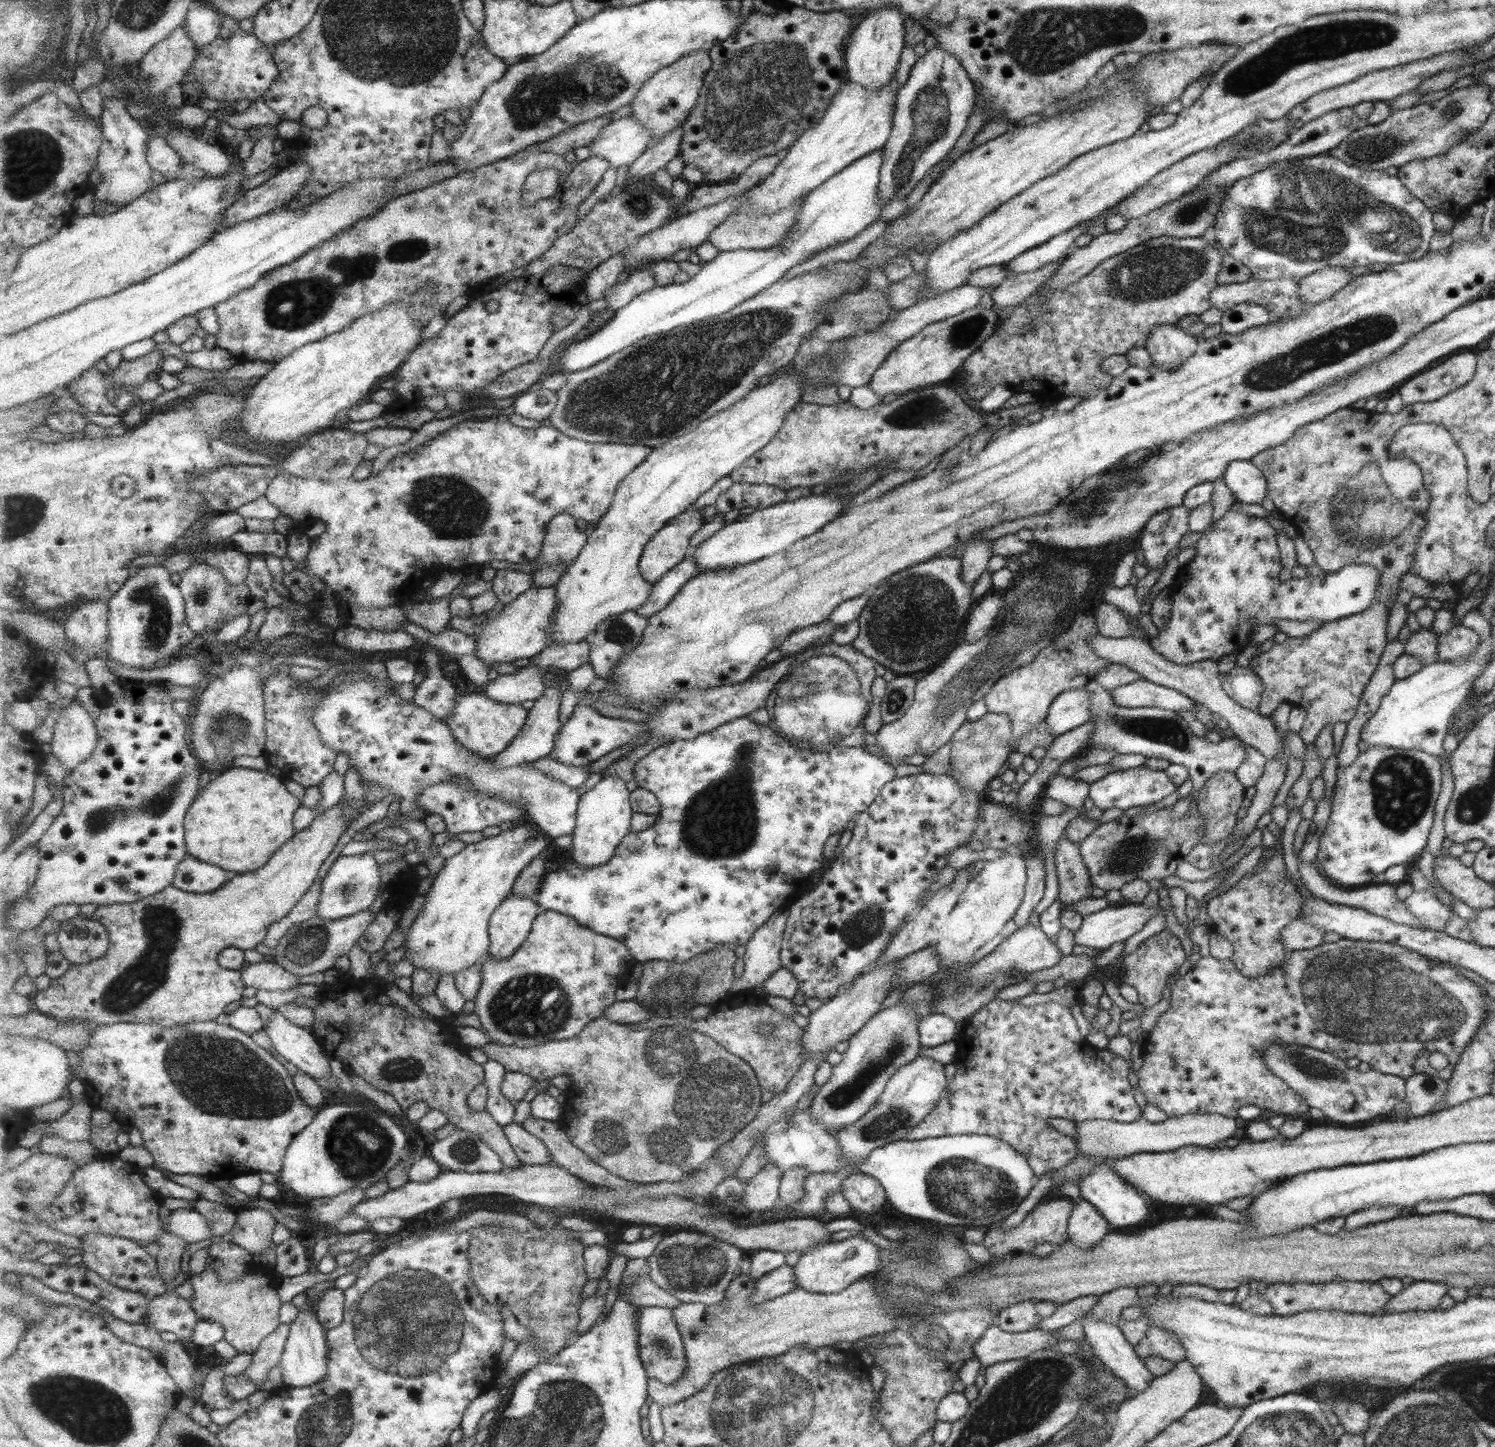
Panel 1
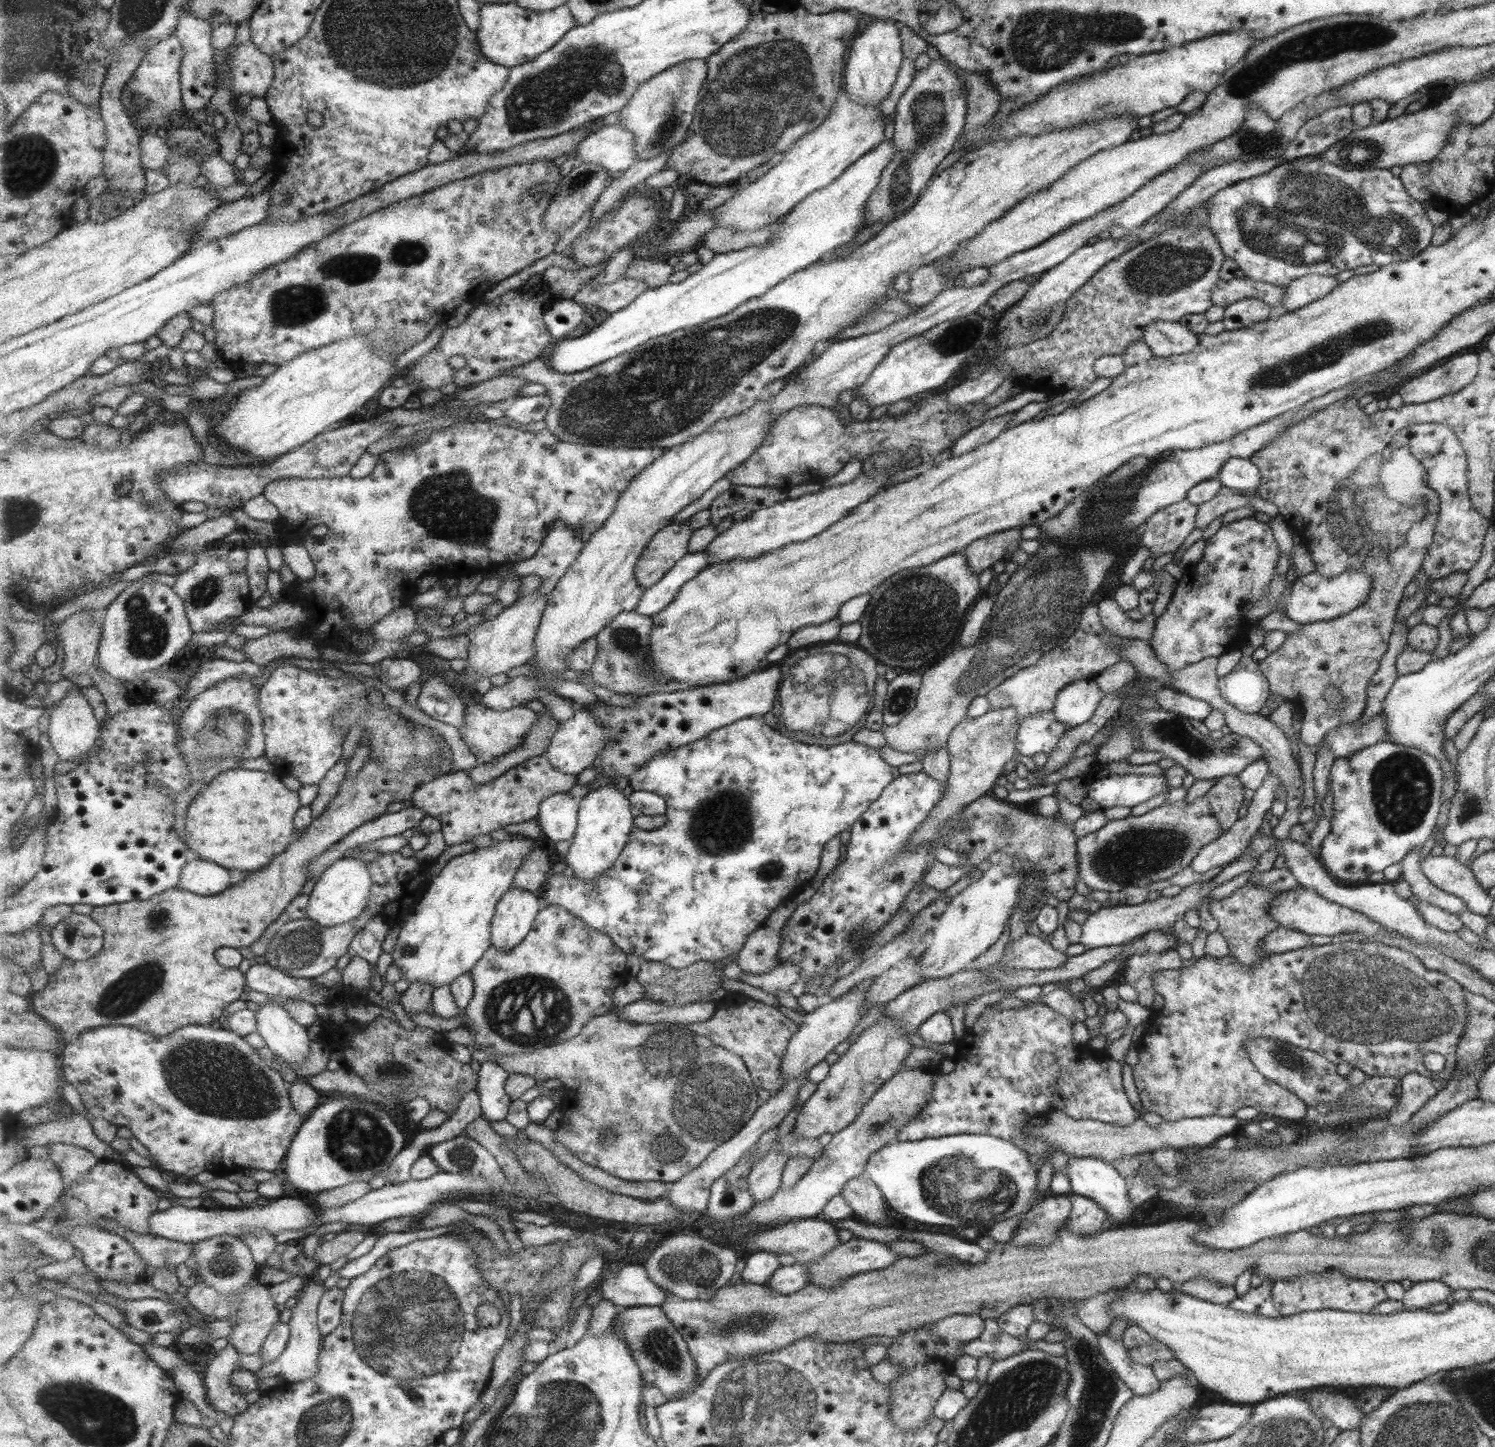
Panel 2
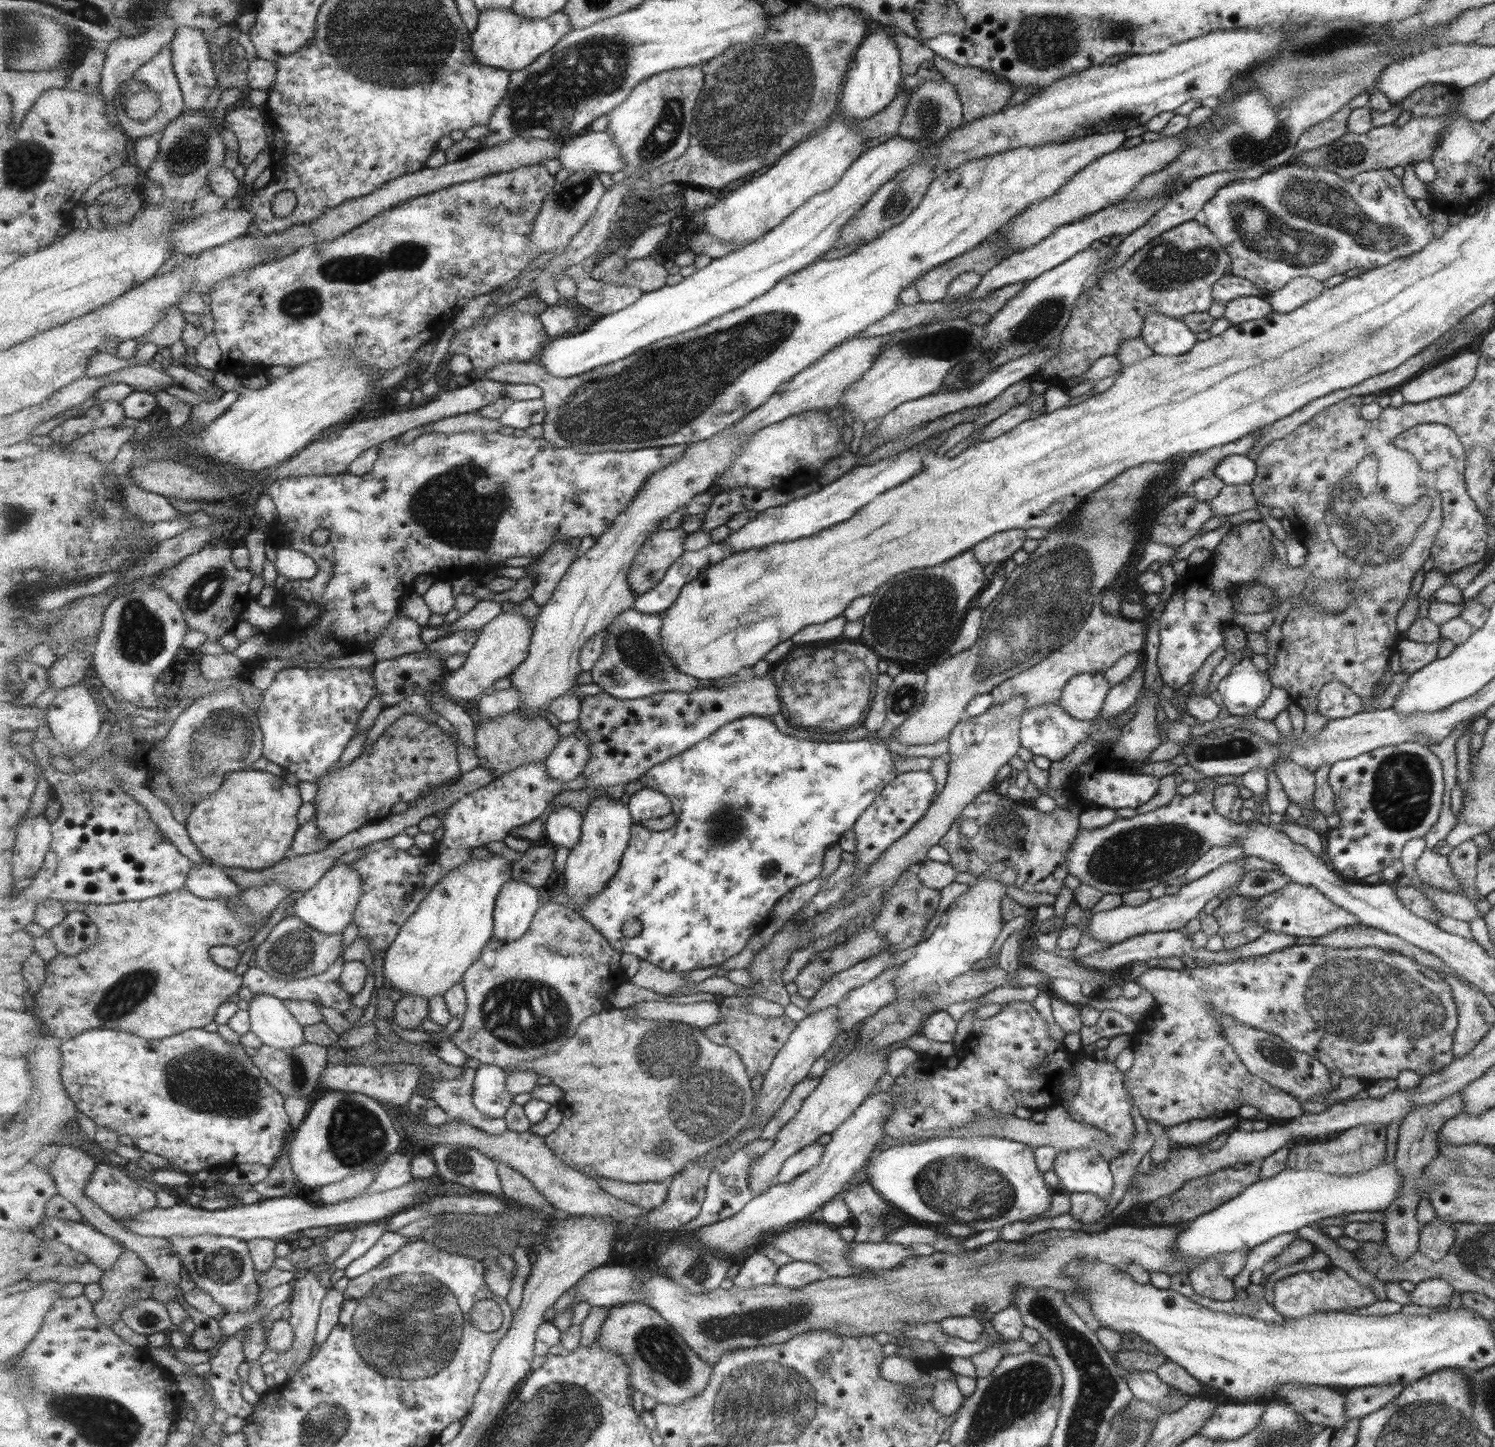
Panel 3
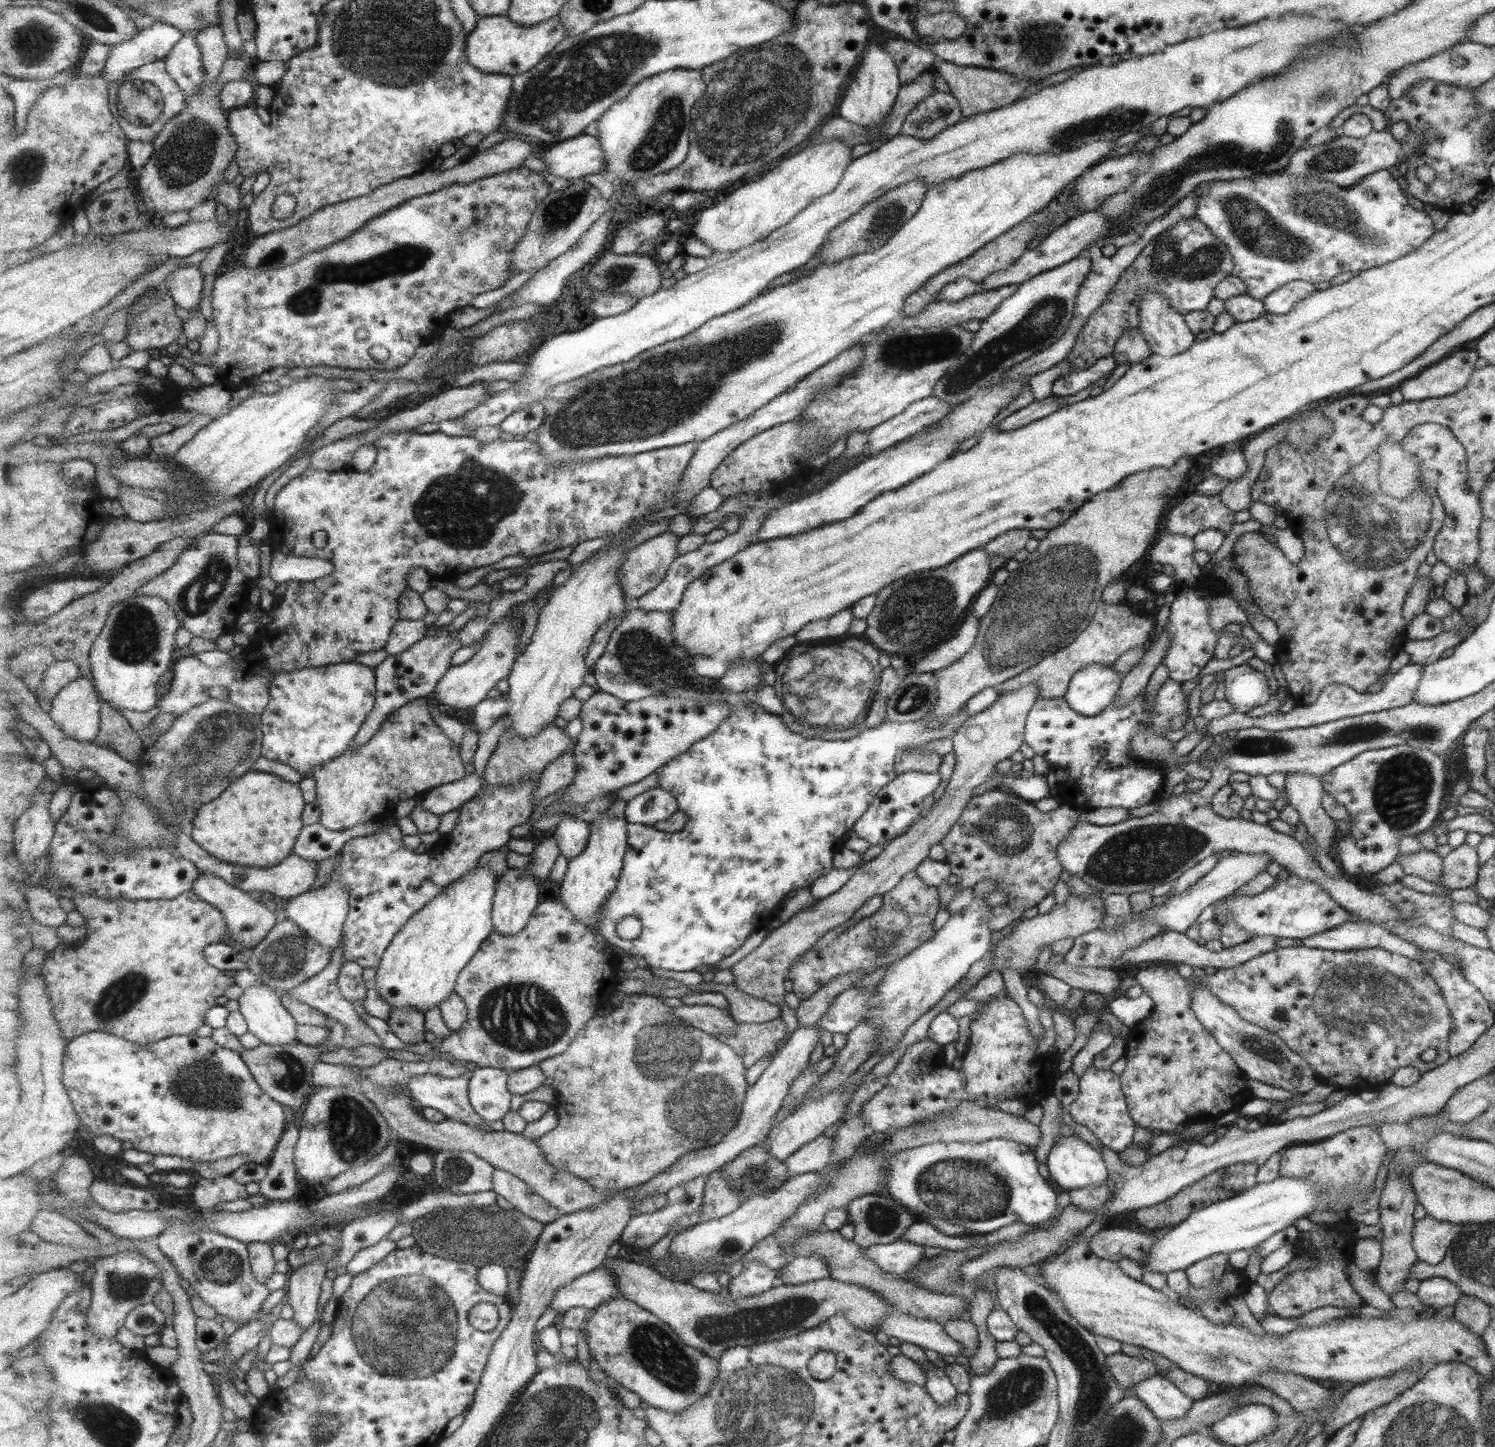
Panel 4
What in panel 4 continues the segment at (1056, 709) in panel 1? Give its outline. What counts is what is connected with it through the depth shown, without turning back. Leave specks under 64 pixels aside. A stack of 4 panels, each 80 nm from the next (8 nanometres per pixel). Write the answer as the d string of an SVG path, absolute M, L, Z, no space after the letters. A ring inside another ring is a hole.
M1092 664L1072 676L1063 697L1077 714L1093 717L1114 702L1123 676L1111 666Z

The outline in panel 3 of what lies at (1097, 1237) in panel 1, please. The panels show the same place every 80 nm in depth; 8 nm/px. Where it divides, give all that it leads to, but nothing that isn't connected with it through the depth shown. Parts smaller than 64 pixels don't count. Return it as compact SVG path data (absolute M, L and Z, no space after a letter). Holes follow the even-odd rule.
M1071 1192L1067 1196L1070 1201L1068 1214L1075 1222L1091 1224L1103 1219L1108 1214L1105 1200L1095 1194Z

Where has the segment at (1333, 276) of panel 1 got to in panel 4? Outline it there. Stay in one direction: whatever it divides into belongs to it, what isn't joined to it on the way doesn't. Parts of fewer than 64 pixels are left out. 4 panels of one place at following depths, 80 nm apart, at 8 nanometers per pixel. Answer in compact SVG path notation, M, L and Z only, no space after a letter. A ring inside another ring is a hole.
M1293 280L1269 293L1262 303L1269 314L1285 314L1313 291L1315 288L1312 283Z

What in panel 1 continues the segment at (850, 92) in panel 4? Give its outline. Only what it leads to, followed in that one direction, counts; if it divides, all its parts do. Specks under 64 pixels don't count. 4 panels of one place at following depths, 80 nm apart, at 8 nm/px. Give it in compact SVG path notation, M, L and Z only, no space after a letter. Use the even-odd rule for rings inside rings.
M880 6L866 14L849 37L846 54L849 82L854 82L865 90L879 90L894 78L899 54L904 46L904 21L900 11L892 6Z

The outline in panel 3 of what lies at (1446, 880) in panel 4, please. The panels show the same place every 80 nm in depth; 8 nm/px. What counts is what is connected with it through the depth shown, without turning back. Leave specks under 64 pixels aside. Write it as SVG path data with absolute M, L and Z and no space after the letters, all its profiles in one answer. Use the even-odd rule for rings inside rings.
M1472 839L1457 844L1446 856L1455 881L1461 886L1467 899L1477 901L1479 895L1475 886L1475 875L1479 849Z

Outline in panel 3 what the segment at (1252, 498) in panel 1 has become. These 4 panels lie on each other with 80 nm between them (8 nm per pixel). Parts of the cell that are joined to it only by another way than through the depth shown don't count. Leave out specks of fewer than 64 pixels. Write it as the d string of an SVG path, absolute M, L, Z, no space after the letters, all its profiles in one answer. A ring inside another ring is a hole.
M1229 455L1214 466L1210 475L1219 478L1225 486L1251 482L1257 472L1257 464L1245 455Z

